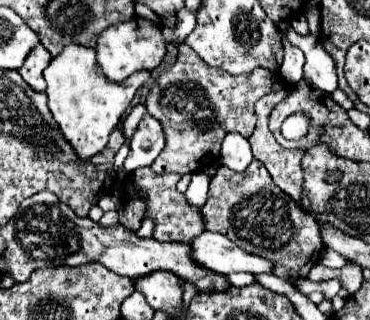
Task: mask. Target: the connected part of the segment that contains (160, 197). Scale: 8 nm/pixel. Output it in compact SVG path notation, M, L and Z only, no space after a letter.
M138 168L130 176L126 176L126 182L122 184L122 202L134 200L140 194L144 194L144 204L146 212L144 218L150 218L154 222L154 232L152 238L160 242L192 242L196 236L206 232L204 220L202 220L202 210L194 208L186 202L186 196L178 192L178 174L156 174L152 168Z

